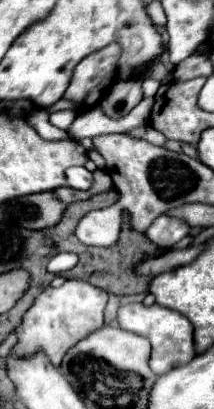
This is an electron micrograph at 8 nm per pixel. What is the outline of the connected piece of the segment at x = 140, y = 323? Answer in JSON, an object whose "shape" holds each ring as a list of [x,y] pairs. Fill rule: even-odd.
{"shape":[[[144,303],[124,305],[118,311],[118,323],[122,329],[144,335],[146,339],[150,339],[150,343],[152,343],[150,367],[152,367],[152,371],[156,371],[156,375],[164,375],[170,369],[186,365],[196,357],[194,341],[192,341],[192,323],[184,315],[180,315],[172,309],[164,309],[156,303],[150,307],[146,307]]]}

